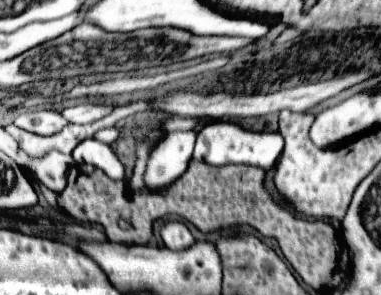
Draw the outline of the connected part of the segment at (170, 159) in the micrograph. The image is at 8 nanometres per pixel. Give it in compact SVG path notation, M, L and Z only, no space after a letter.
M169 132L165 134L151 152L147 172L145 172L145 186L147 188L165 188L175 182L189 166L193 156L197 132Z

